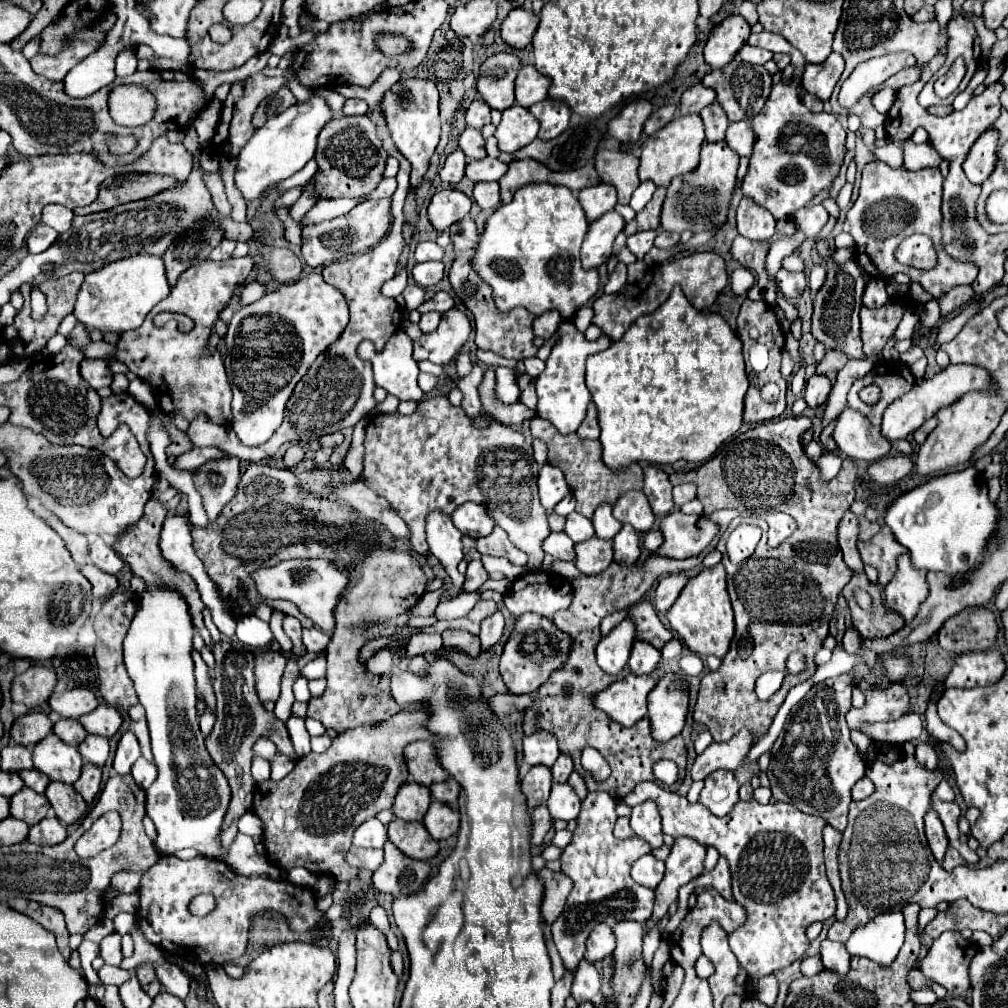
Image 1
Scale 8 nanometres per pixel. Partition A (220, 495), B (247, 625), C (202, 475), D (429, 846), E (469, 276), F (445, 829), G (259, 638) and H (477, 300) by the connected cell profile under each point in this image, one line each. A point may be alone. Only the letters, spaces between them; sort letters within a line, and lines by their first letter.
A C
B G
D
E H
F

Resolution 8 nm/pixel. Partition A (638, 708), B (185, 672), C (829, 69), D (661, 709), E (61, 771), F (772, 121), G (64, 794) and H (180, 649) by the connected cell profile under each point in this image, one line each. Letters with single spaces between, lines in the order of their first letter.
A
B H
C
D
E
F
G

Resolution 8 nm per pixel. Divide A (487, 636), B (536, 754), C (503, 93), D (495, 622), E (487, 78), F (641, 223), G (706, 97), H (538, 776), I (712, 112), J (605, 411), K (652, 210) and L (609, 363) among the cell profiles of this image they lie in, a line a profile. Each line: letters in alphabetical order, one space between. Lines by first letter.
A D
B
C E
F K
G
H
I
J L

